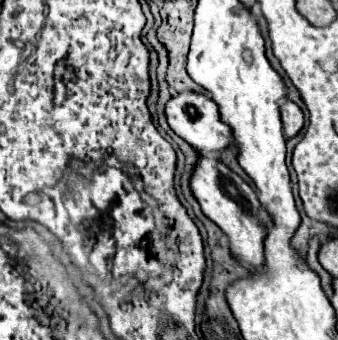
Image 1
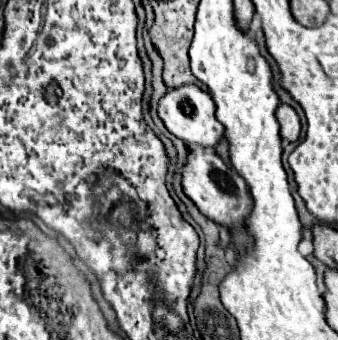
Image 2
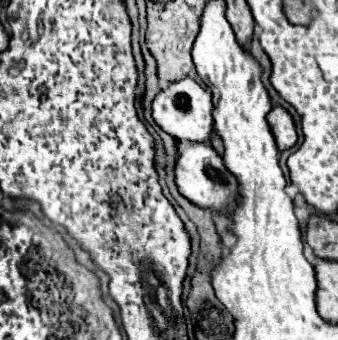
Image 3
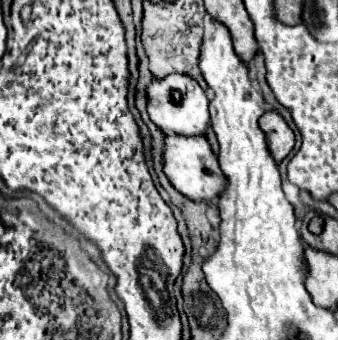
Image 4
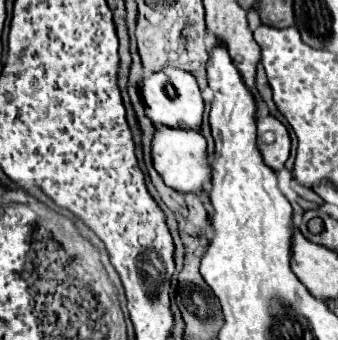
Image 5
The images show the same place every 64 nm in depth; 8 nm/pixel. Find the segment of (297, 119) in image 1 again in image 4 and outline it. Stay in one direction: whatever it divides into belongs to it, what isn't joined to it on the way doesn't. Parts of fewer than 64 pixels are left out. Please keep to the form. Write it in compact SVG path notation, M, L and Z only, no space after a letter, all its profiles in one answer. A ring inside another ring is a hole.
M266 112L260 116L260 130L266 134L268 150L272 152L272 158L276 164L280 164L290 150L294 148L294 134L290 126L284 122L284 118L278 112Z

